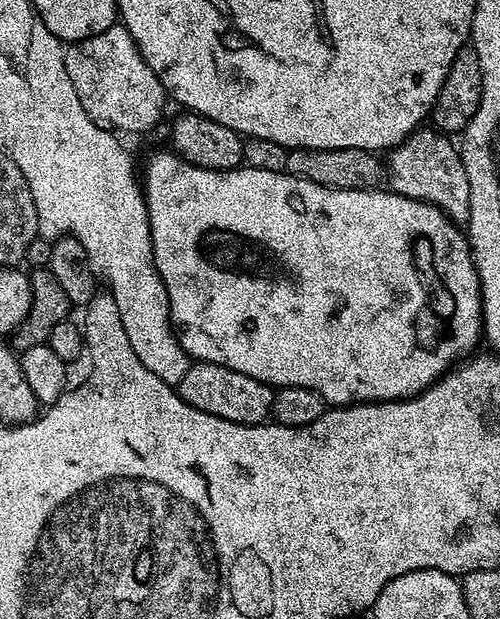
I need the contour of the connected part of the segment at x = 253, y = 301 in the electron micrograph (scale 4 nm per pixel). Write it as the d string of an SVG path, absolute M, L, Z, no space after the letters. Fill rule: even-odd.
M167 150L167 152L154 152L150 156L150 161L146 164L146 176L144 172L144 191L146 193L146 209L148 210L148 222L150 223L150 233L152 234L152 250L154 251L154 261L156 270L164 282L164 290L168 294L168 306L170 307L170 326L178 337L180 346L191 361L204 364L219 364L228 366L228 370L236 370L240 374L248 374L248 378L256 378L262 384L268 384L275 390L281 390L288 386L300 386L320 394L327 405L345 406L348 404L375 404L378 400L407 400L410 396L419 396L426 388L430 388L441 380L447 372L451 371L467 354L475 351L474 343L480 340L484 332L484 321L482 319L482 291L478 289L478 268L474 264L474 256L470 253L470 241L467 233L462 232L457 223L446 216L439 208L432 206L428 202L413 200L407 196L401 196L389 190L344 190L343 188L325 188L316 186L316 182L301 180L295 176L287 176L285 172L273 172L272 170L256 170L239 166L231 168L228 172L217 172L214 168L201 168L195 164L190 164L182 159L177 152ZM416 242L425 242L430 245L430 281L426 271L420 271L419 265L414 262L414 245Z

